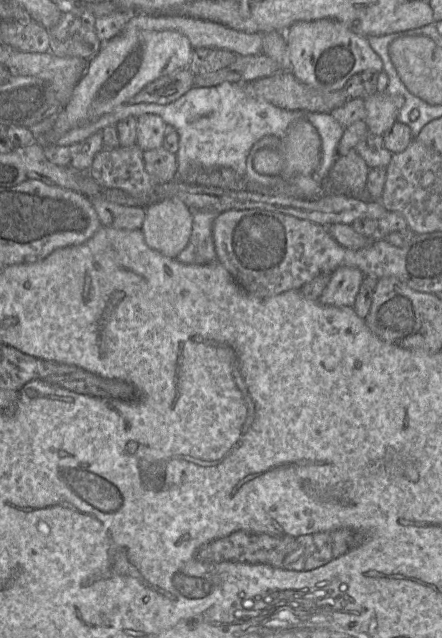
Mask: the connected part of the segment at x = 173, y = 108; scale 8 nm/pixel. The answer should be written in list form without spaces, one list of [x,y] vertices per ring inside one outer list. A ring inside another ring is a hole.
[[[223,82],[209,87],[194,85],[187,93],[169,104],[125,104],[88,125],[68,131],[54,144],[69,146],[80,143],[127,117],[139,118],[144,114],[158,115],[168,127],[177,130],[179,134],[177,162],[180,174],[177,180],[180,181],[182,181],[186,168],[191,165],[229,167],[239,175],[245,176],[247,156],[258,140],[268,135],[282,139],[293,123],[300,119],[307,119],[317,129],[322,142],[320,163],[311,175],[322,186],[322,181],[327,178],[337,159],[337,146],[344,132],[344,127],[330,113],[286,110],[263,98],[249,96],[245,91],[245,83]]]

